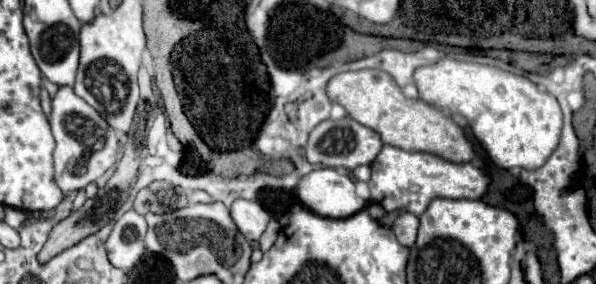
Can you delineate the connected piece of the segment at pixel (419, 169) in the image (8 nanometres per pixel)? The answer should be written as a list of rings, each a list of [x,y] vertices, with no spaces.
[[[385,145],[377,159],[371,163],[371,173],[371,199],[381,203],[387,213],[393,209],[405,209],[421,215],[437,197],[481,199],[491,183],[487,171],[483,167],[475,167],[473,163],[449,163],[431,153],[409,153],[391,145]]]

